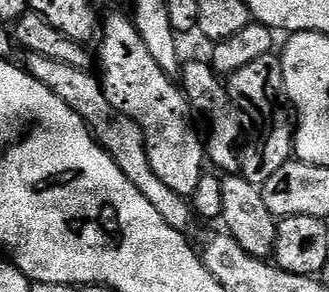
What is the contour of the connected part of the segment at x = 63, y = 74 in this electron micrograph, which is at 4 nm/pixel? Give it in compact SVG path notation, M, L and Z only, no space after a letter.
M29 52L25 57L27 58L23 64L28 72L39 82L43 82L43 86L47 86L47 90L54 92L64 104L71 106L75 114L79 114L82 122L112 154L123 174L127 174L127 178L143 194L143 198L147 198L147 202L151 202L151 206L159 210L159 218L163 218L163 222L167 222L167 226L171 226L175 231L184 233L185 227L195 220L190 201L171 190L171 186L167 186L167 182L163 182L159 174L155 174L153 164L149 160L150 150L145 131L134 120L115 110L111 102L107 102L100 79L92 71L76 68L65 61L56 61L55 58L44 57L43 54Z

